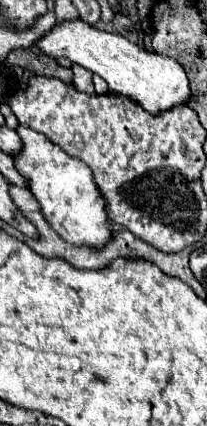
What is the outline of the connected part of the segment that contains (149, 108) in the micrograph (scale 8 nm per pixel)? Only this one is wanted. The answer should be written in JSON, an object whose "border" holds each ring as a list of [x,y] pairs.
{"border":[[[65,21],[61,25],[55,25],[55,29],[47,37],[43,37],[37,47],[49,57],[69,57],[73,63],[101,75],[107,81],[111,93],[135,101],[151,115],[159,115],[177,105],[191,103],[187,75],[175,59],[167,59],[159,53],[149,53],[145,51],[145,47],[131,43],[127,37],[93,29],[85,21]]]}

